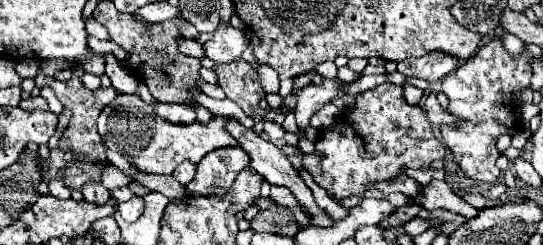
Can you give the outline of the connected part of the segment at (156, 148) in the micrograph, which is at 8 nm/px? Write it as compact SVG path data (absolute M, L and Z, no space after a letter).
M118 94L116 100L102 110L98 132L110 150L120 152L146 174L172 174L184 160L200 162L200 158L210 150L238 144L228 132L224 132L224 118L216 116L208 124L172 124L158 118L150 104L144 104L132 94Z

